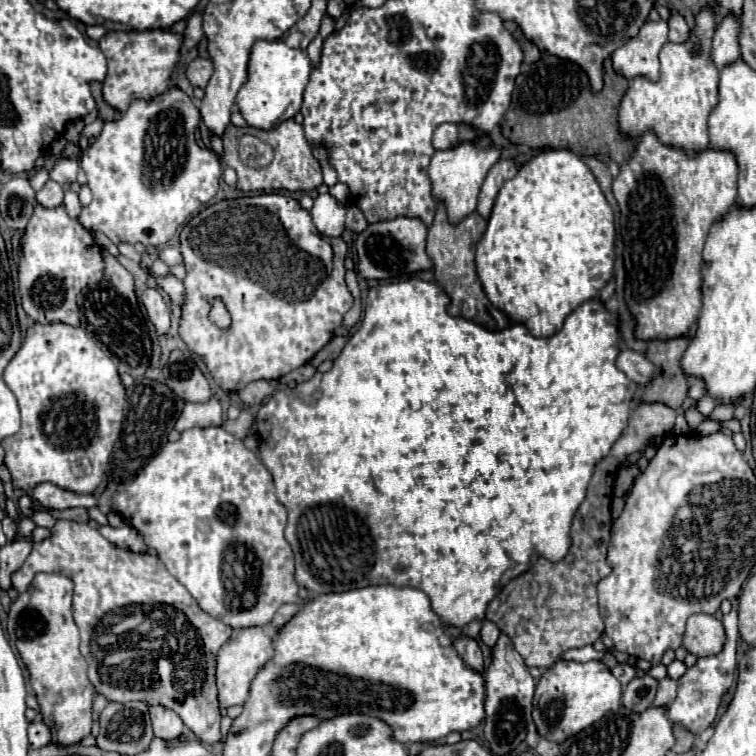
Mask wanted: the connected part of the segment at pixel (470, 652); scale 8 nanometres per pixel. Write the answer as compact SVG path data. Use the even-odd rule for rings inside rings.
M463 637L463 639L457 639L453 641L455 645L455 651L461 655L465 667L477 671L477 673L483 673L485 671L485 665L483 665L483 655L481 655L481 649L479 649L479 643L469 639L469 637Z

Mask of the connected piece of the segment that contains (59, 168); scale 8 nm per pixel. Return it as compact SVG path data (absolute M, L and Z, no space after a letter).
M59 159L55 167L49 171L49 179L61 183L61 187L67 189L77 179L77 171L79 171L79 165L75 159Z

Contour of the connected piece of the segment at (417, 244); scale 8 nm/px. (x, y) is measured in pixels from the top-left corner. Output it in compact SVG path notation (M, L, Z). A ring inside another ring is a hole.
M397 217L391 221L379 221L369 225L355 239L355 249L359 259L357 269L361 277L379 279L379 281L399 281L407 279L417 271L431 269L431 259L425 253L425 237L427 237L427 227L419 219L411 217Z

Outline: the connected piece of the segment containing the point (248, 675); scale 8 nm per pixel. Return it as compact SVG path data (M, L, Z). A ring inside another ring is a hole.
M249 627L241 631L233 631L231 639L217 653L217 691L219 691L219 707L227 709L231 705L241 705L249 695L249 685L255 673L273 657L271 637L261 627Z

